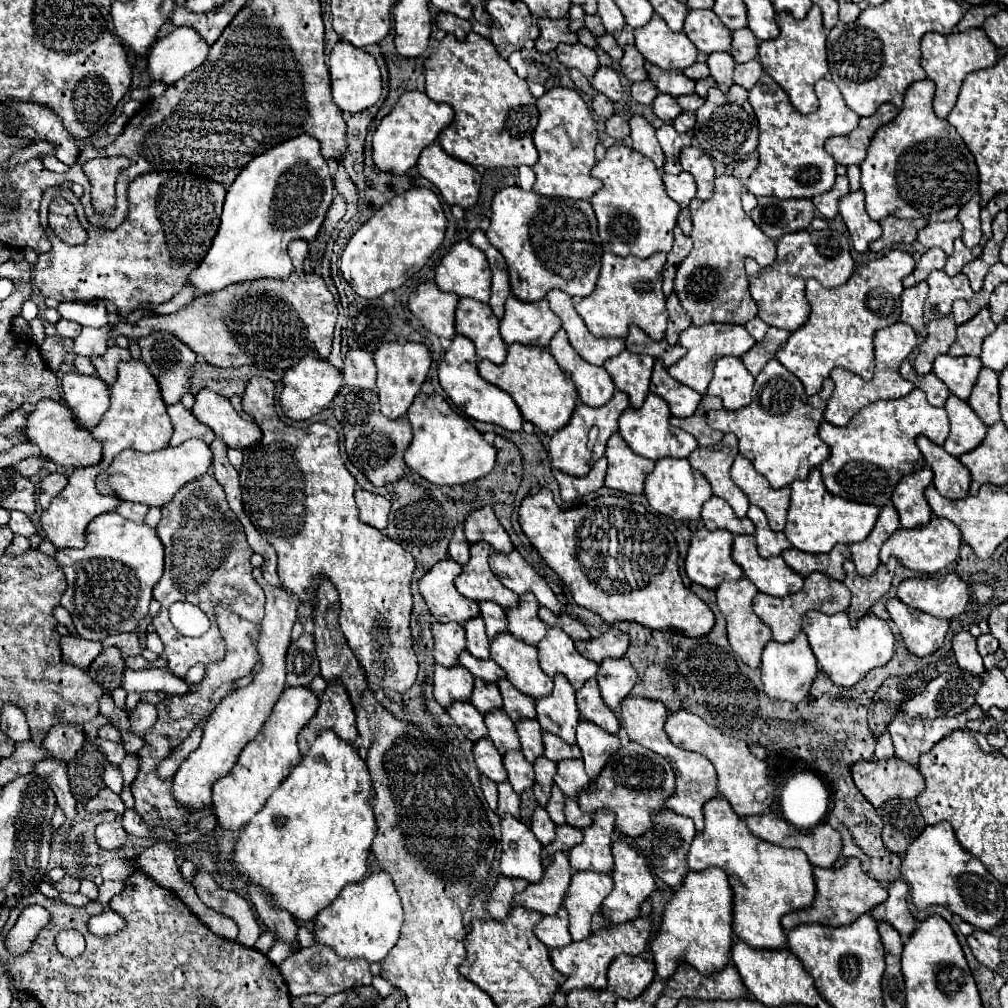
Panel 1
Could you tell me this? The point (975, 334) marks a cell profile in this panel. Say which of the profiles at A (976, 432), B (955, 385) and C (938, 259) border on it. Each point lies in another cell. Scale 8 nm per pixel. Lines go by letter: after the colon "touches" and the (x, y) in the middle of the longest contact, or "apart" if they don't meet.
A: apart
B: touches (962, 356)
C: apart

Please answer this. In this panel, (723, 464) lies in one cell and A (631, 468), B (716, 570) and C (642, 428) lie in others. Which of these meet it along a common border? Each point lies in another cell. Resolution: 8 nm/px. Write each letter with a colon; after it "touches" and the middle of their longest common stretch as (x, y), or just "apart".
A: apart
B: apart
C: touches (692, 451)

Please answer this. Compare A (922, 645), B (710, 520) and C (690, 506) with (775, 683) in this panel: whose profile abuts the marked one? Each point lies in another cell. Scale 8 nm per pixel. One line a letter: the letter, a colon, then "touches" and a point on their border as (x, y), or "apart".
A: apart
B: apart
C: apart

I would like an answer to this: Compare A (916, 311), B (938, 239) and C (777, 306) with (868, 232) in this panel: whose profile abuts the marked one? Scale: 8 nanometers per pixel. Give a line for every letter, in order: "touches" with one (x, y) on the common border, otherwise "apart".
A: apart
B: apart
C: touches (849, 240)

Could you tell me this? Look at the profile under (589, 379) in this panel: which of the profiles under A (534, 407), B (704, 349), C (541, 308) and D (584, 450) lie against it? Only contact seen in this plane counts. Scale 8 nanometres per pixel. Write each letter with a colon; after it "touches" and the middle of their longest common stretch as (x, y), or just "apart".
A: touches (564, 373)
B: apart
C: touches (552, 337)
D: touches (598, 406)

